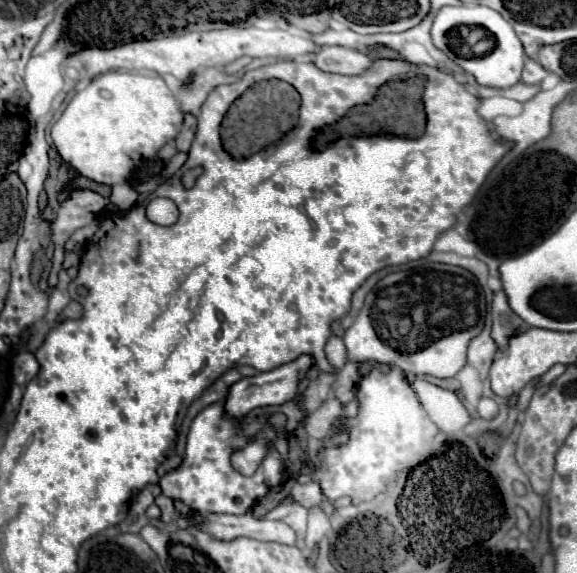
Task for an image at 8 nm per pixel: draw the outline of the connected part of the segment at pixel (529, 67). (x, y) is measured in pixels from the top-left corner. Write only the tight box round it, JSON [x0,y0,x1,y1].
[521,59,549,83]

